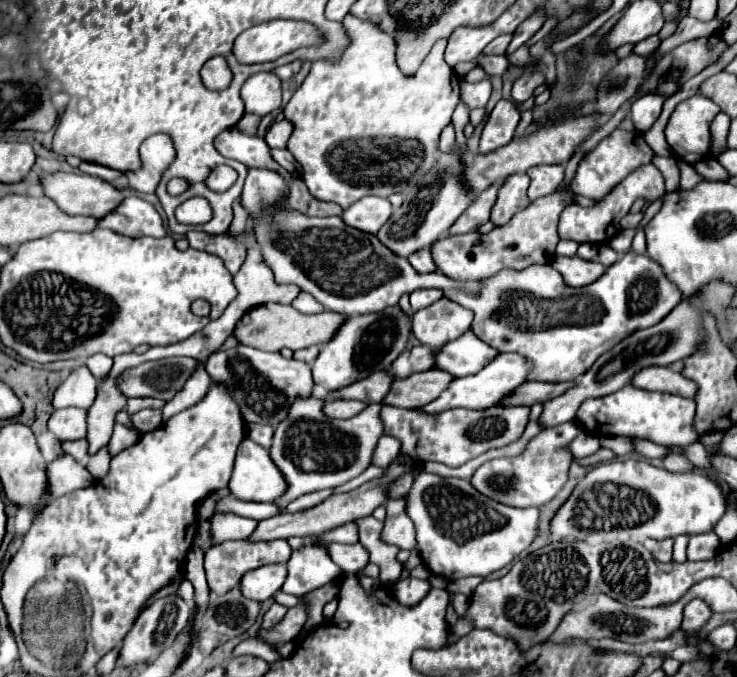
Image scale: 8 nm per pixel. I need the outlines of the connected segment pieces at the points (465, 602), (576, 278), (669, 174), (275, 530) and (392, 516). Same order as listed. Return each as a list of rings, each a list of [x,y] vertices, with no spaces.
[[[449,591],[449,601],[451,601],[451,605],[455,607],[455,613],[457,615],[463,615],[465,611],[467,611],[467,607],[469,607],[469,597],[467,595],[455,595],[455,593],[451,593]]]
[[[555,257],[555,259],[551,265],[563,275],[569,287],[591,285],[607,271],[599,261],[583,261],[579,257]]]
[[[653,157],[653,165],[665,175],[665,187],[667,191],[677,191],[679,189],[679,167],[677,159],[671,157]]]
[[[397,457],[385,471],[385,475],[381,479],[375,479],[375,481],[369,481],[365,485],[361,485],[359,489],[355,491],[349,491],[349,493],[335,493],[331,495],[329,499],[325,499],[323,503],[319,503],[317,507],[311,507],[311,509],[305,509],[305,511],[299,511],[299,513],[281,513],[281,515],[275,515],[275,517],[269,517],[269,519],[263,519],[257,523],[255,531],[247,537],[247,541],[273,541],[273,539],[287,539],[287,537],[311,537],[311,535],[323,535],[325,531],[333,529],[333,527],[339,527],[339,525],[345,525],[345,523],[351,523],[351,521],[357,521],[365,515],[371,515],[375,507],[383,505],[387,501],[387,495],[385,495],[385,487],[389,481],[397,479],[397,475],[403,475],[405,471],[415,471],[415,463],[405,463],[405,459]]]
[[[389,499],[385,503],[387,517],[385,517],[385,531],[383,539],[387,543],[397,545],[399,549],[415,549],[415,525],[407,515],[407,501],[405,499]]]

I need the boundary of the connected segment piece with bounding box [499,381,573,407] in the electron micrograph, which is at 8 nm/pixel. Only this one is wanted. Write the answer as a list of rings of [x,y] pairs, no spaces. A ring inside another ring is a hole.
[[[523,383],[521,387],[513,389],[507,399],[501,399],[499,403],[505,407],[515,407],[515,405],[533,405],[533,403],[545,403],[569,389],[573,383]]]

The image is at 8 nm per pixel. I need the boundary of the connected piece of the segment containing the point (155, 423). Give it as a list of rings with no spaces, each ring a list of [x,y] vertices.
[[[143,409],[143,411],[137,411],[135,415],[131,415],[131,421],[133,421],[133,425],[141,433],[153,431],[153,429],[157,429],[161,425],[161,409]]]

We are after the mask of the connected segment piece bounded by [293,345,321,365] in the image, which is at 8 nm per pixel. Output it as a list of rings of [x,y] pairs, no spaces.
[[[311,345],[311,347],[307,347],[307,349],[297,351],[293,357],[295,357],[295,359],[301,359],[301,361],[305,361],[305,363],[309,363],[309,365],[311,365],[311,363],[317,359],[319,349],[321,349],[321,345]]]

